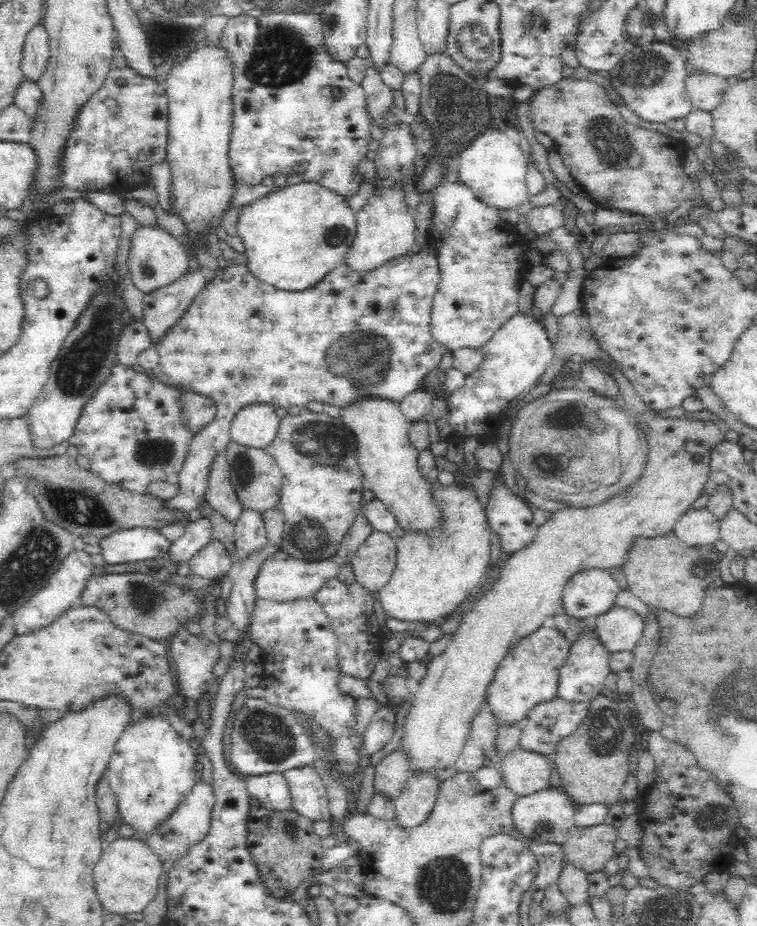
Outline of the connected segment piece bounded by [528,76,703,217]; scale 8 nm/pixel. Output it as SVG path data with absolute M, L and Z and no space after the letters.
M562 78L556 84L535 90L530 98L528 116L535 131L548 135L554 142L554 150L560 154L568 172L578 185L588 192L589 199L601 208L616 208L658 217L674 211L681 203L692 200L695 206L703 205L700 191L692 187L692 179L682 167L682 158L688 146L681 145L666 134L651 132L628 124L617 106L607 96L607 91L596 82Z

